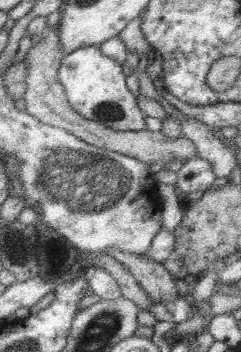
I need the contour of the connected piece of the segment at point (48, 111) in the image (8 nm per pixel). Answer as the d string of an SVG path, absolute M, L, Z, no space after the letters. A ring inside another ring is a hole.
M56 26L45 27L41 37L39 37L39 42L37 44L31 43L31 47L25 55L28 66L25 80L26 88L22 99L24 101L24 110L29 115L44 124L64 129L67 133L74 135L77 139L89 145L94 145L101 149L110 149L112 152L134 157L137 161L142 161L143 163L163 163L167 165L172 161L184 162L196 157L195 144L187 136L181 135L176 138L170 138L161 131L152 132L149 130L117 131L80 116L68 104L63 86L58 80L58 67L64 55L56 32Z

